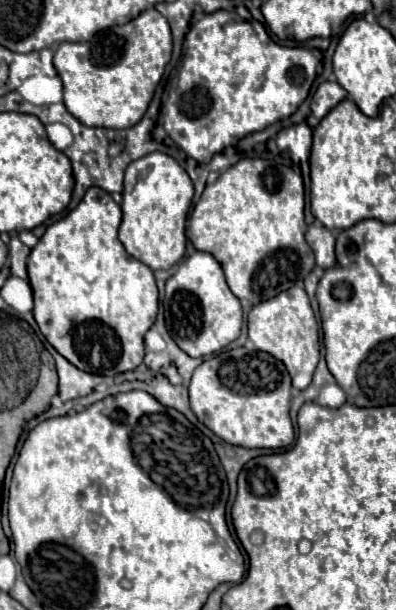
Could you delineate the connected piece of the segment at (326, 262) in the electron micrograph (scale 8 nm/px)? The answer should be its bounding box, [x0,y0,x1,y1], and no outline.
[305,222,335,270]

